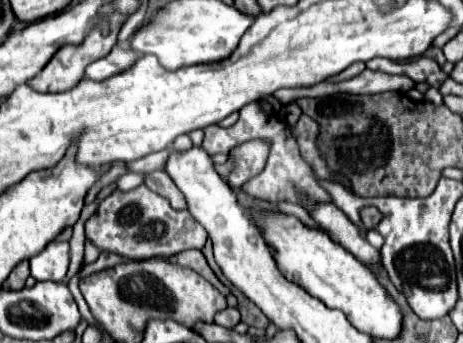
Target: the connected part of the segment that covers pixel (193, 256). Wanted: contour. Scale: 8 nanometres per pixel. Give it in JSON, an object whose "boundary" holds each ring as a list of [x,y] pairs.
{"boundary":[[[185,250],[185,252],[181,252],[181,254],[175,254],[175,256],[171,256],[171,258],[165,258],[167,262],[171,262],[171,264],[179,264],[179,266],[185,266],[185,268],[191,268],[191,270],[195,270],[199,276],[203,276],[207,282],[211,282],[221,294],[229,294],[229,290],[217,280],[217,276],[213,274],[213,270],[209,268],[209,264],[205,262],[205,256],[201,254],[201,250]]]}

